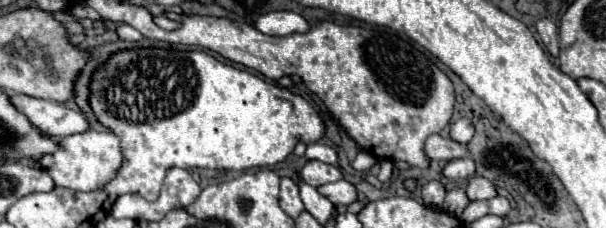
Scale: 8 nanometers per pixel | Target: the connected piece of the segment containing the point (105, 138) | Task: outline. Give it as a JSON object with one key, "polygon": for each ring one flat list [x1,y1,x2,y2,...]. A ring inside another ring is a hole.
{"polygon":[[82,132,72,134,60,140,60,150,56,154,44,156,40,160,42,168,52,176,56,186,64,186,76,192,94,192,98,188,104,188,114,176,118,174,118,168,122,168,122,146,118,144,118,136,112,132]]}

